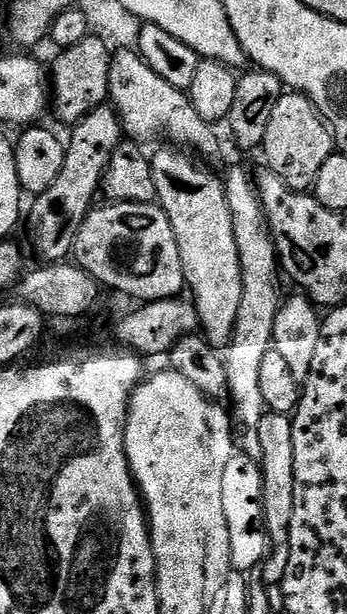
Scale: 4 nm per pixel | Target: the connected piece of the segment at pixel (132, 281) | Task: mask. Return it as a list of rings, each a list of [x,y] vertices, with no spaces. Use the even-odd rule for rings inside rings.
[[[111,203],[101,204],[99,207],[93,208],[89,212],[88,218],[82,223],[82,227],[76,236],[76,243],[74,246],[74,261],[81,269],[86,270],[95,281],[100,282],[105,290],[117,289],[120,293],[125,293],[128,297],[133,297],[136,303],[147,303],[149,301],[171,301],[179,298],[185,292],[186,286],[184,283],[184,272],[182,271],[182,259],[178,251],[178,243],[174,239],[174,227],[170,227],[170,219],[160,208],[159,204],[153,203],[150,205],[143,205],[142,203],[122,203],[121,205],[113,205]]]

